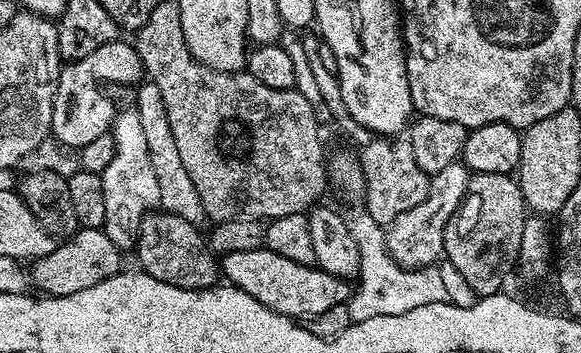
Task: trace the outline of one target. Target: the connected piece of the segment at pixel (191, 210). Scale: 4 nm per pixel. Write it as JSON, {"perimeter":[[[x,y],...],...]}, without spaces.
{"perimeter":[[[145,79],[136,86],[135,92],[139,124],[143,127],[143,136],[147,138],[147,155],[151,159],[151,167],[155,171],[155,179],[159,186],[160,208],[171,215],[179,215],[179,219],[187,219],[187,223],[204,226],[207,218],[203,211],[203,203],[199,200],[199,194],[195,192],[195,183],[191,183],[191,178],[187,176],[187,170],[183,167],[159,87],[155,87],[153,81]]]}

